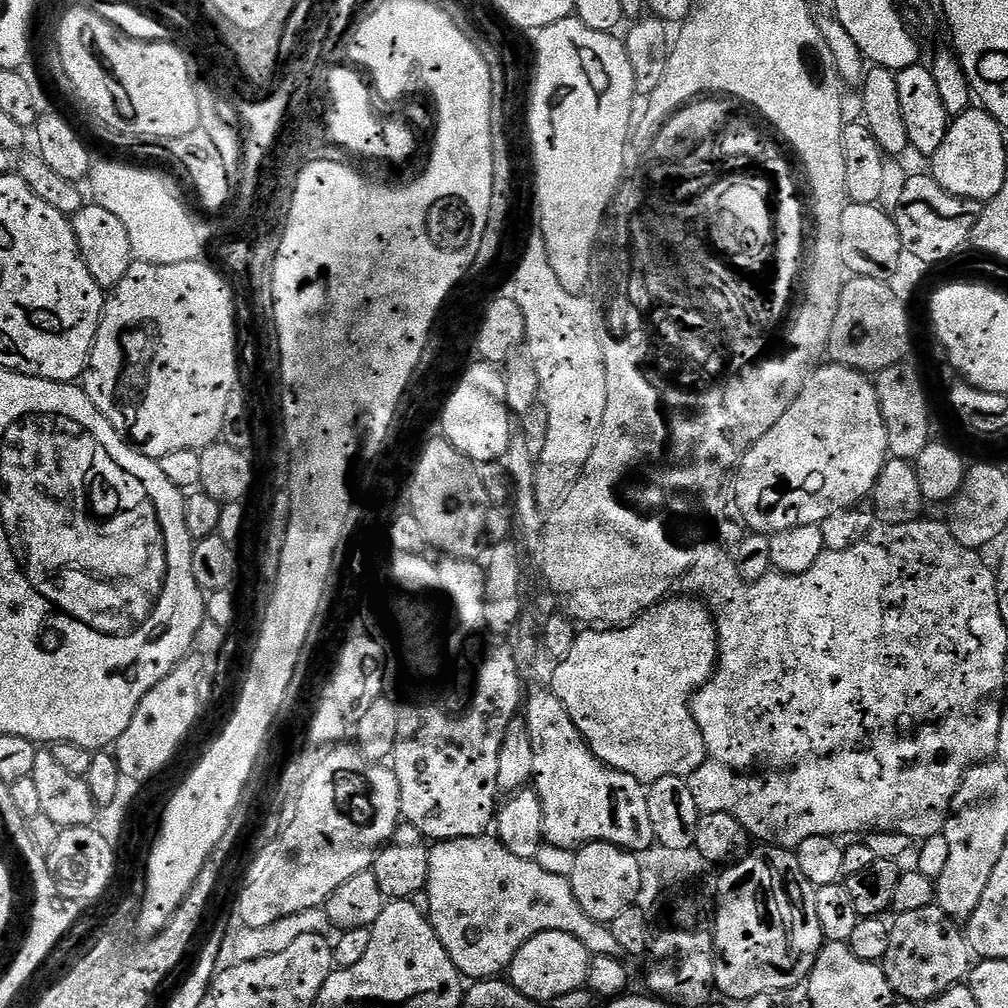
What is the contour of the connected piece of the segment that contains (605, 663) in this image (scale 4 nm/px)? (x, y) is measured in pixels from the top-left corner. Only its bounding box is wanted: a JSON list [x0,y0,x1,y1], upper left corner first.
[550,595,720,786]

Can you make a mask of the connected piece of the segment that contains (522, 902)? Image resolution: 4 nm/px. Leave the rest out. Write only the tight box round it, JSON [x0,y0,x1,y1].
[426,839,620,982]

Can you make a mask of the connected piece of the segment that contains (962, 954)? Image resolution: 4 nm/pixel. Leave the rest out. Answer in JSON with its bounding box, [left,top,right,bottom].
[882,906,974,1006]

